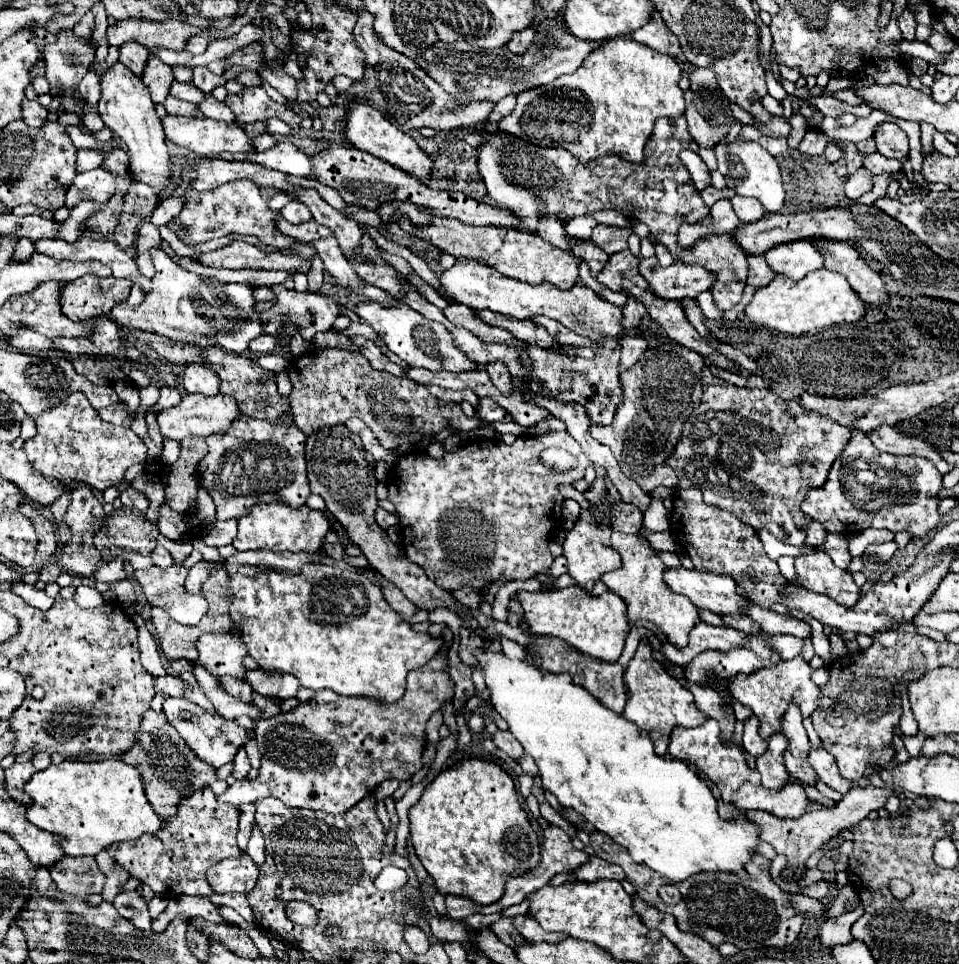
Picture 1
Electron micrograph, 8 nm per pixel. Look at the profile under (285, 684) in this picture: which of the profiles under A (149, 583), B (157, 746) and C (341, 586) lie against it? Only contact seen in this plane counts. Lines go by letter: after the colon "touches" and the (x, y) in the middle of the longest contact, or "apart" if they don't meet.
A: apart
B: apart
C: touches (281, 672)

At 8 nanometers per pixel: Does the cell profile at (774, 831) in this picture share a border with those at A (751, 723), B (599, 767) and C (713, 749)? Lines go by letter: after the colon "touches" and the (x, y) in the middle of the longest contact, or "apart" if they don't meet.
A: apart
B: touches (756, 827)
C: touches (792, 817)

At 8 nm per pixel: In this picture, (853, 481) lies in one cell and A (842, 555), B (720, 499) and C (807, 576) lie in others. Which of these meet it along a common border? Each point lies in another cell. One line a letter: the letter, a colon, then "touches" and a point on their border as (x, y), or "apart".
A: touches (839, 533)
B: touches (826, 478)
C: touches (821, 524)

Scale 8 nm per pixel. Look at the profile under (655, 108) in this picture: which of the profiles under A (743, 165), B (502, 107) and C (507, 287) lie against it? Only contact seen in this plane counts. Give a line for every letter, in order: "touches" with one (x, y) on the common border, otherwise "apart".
A: apart
B: touches (511, 111)
C: apart

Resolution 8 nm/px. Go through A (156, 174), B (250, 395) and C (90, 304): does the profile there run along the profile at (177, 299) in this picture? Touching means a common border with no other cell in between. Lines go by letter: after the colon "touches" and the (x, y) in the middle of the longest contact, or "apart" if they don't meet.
A: apart
B: touches (192, 342)
C: touches (114, 304)

